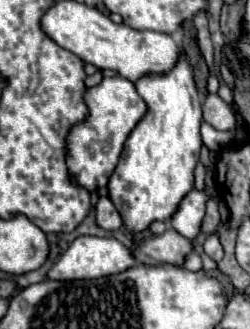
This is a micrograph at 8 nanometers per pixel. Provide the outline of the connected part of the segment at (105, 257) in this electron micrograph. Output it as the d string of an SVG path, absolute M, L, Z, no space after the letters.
M80 236L76 238L68 250L58 258L58 262L50 268L50 280L82 280L82 278L102 278L114 272L124 272L134 266L136 260L130 256L130 250L118 242L116 238L96 238L96 236Z

